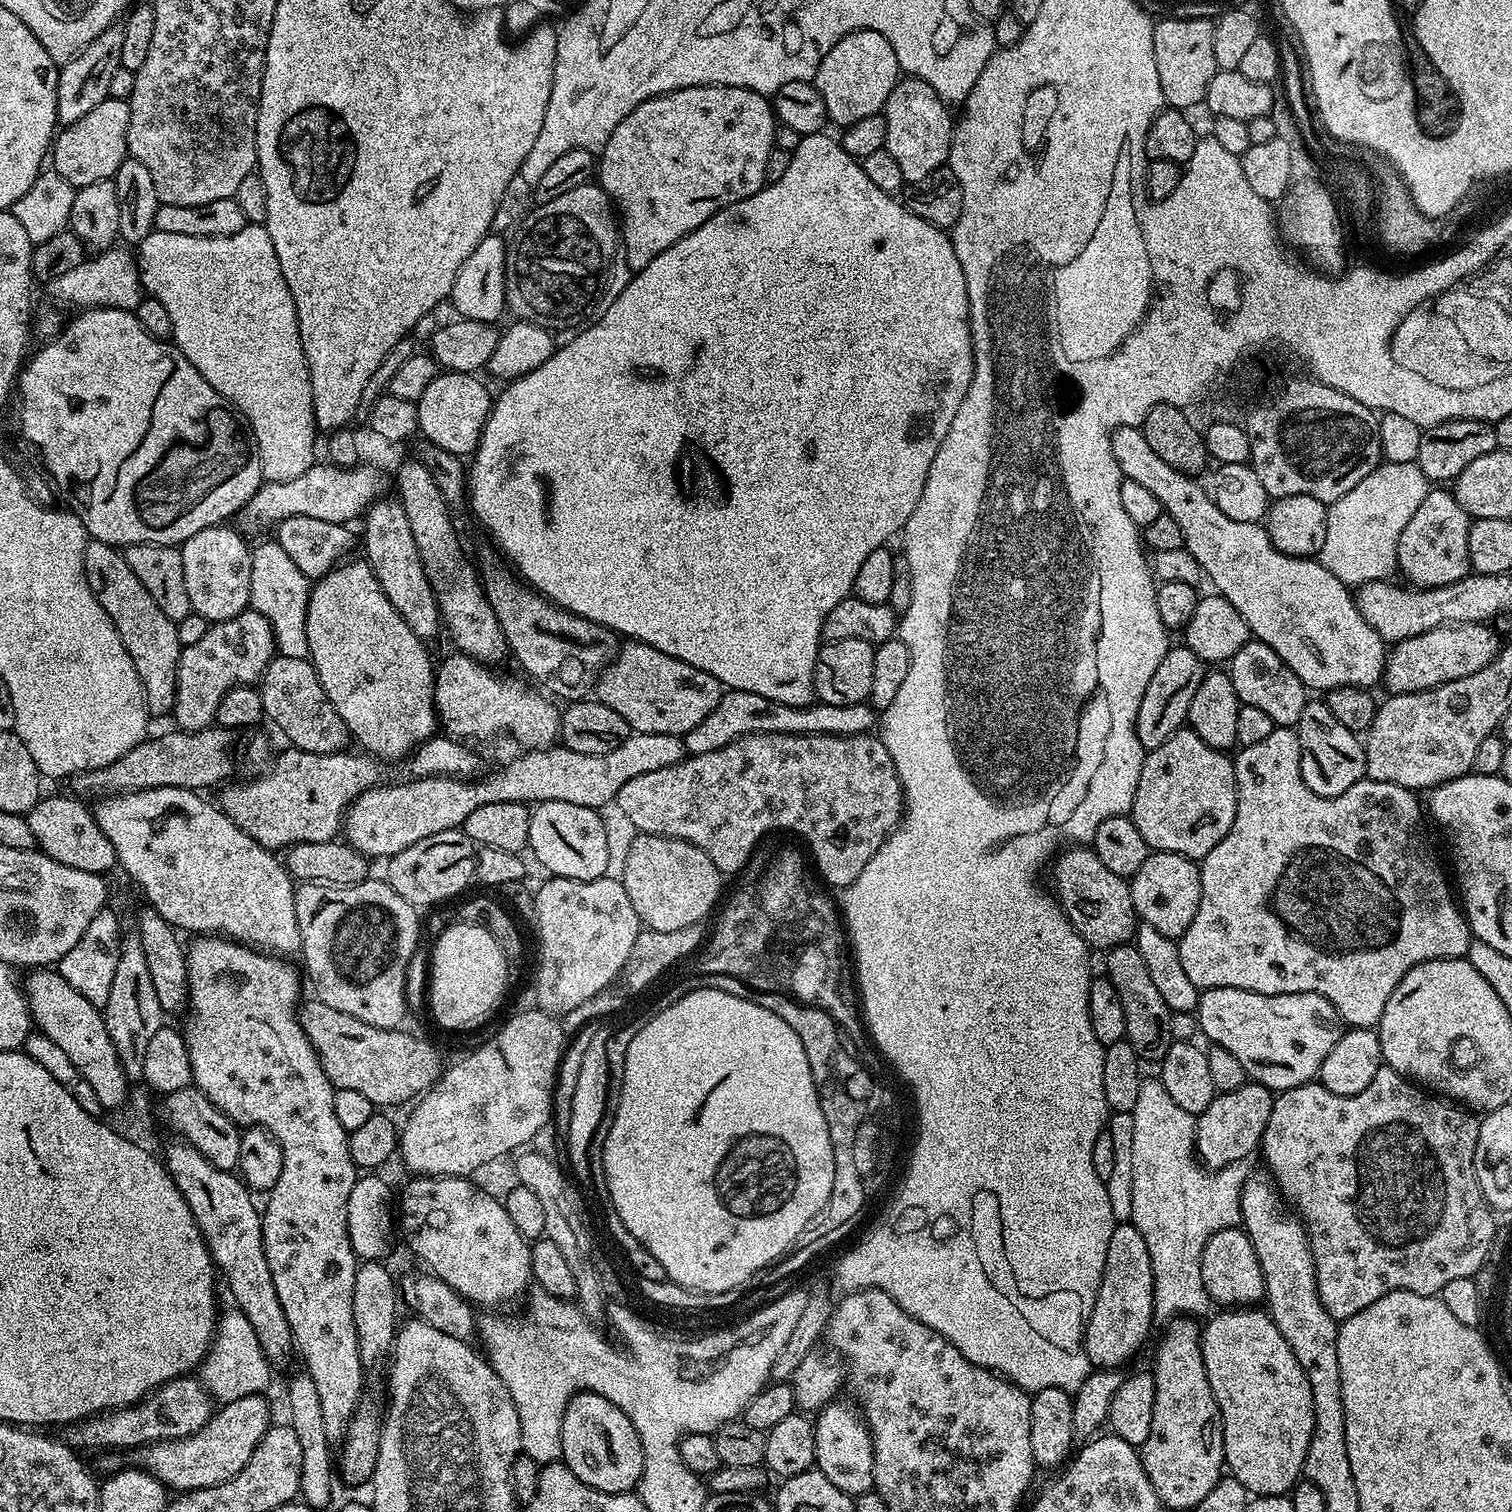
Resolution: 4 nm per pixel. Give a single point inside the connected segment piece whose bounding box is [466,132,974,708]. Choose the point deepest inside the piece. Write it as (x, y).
(825, 325)

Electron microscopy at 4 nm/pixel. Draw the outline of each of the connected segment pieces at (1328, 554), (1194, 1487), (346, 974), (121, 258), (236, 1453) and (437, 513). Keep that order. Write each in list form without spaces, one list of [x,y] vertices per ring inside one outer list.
[[[1416,461],[1410,462],[1382,462],[1350,494],[1342,494],[1340,500],[1328,505],[1326,518],[1326,538],[1322,542],[1322,550],[1318,557],[1320,564],[1338,578],[1338,582],[1349,586],[1359,586],[1375,580],[1388,580],[1391,572],[1397,571],[1396,555],[1398,554],[1398,538],[1402,538],[1402,530],[1406,530],[1406,522],[1414,518],[1422,498],[1430,490],[1430,482],[1426,474],[1422,474],[1420,465]]]
[[[1176,1318],[1163,1330],[1164,1337],[1156,1348],[1156,1365],[1150,1368],[1154,1378],[1154,1418],[1150,1422],[1150,1435],[1146,1442],[1139,1445],[1140,1461],[1156,1491],[1157,1501],[1168,1508],[1188,1508],[1194,1510],[1210,1490],[1220,1480],[1225,1471],[1224,1463],[1224,1423],[1218,1410],[1218,1402],[1214,1398],[1214,1390],[1210,1390],[1210,1382],[1206,1378],[1206,1366],[1202,1362],[1200,1349],[1201,1325],[1192,1318]]]
[[[369,878],[363,880],[361,884],[300,884],[296,888],[296,897],[294,898],[294,910],[296,911],[296,917],[298,918],[298,930],[300,931],[300,950],[299,955],[304,956],[304,968],[303,971],[306,973],[308,971],[308,976],[312,979],[312,988],[314,991],[315,999],[321,1000],[326,1006],[334,1006],[334,1010],[342,1010],[342,1014],[350,1014],[354,1018],[358,1018],[362,1022],[366,1022],[370,1026],[378,1026],[379,1028],[400,1028],[403,1025],[403,1020],[410,1016],[410,1009],[407,1002],[406,996],[406,976],[407,967],[410,965],[410,960],[413,958],[417,949],[421,947],[422,942],[420,942],[420,920],[416,917],[417,909],[410,902],[406,902],[406,898],[402,898],[402,894],[398,894],[391,888],[383,879],[375,880],[375,878]]]
[[[113,246],[105,252],[86,258],[68,273],[52,279],[46,286],[46,292],[56,301],[78,306],[82,310],[110,308],[135,311],[144,297],[135,255],[122,246]]]
[[[263,1395],[247,1396],[221,1403],[215,1409],[210,1422],[194,1434],[177,1440],[163,1440],[157,1444],[145,1444],[139,1449],[139,1463],[145,1472],[157,1476],[169,1489],[187,1494],[199,1488],[218,1486],[238,1474],[252,1461],[258,1442],[262,1442],[273,1423],[272,1412]]]
[[[423,459],[408,460],[396,472],[394,476],[394,492],[398,497],[402,510],[406,510],[406,519],[410,522],[410,531],[414,534],[414,546],[418,546],[418,554],[422,558],[422,566],[426,570],[428,580],[432,583],[432,589],[436,595],[436,605],[440,607],[440,618],[443,627],[448,628],[452,640],[456,643],[457,653],[469,656],[480,663],[496,666],[503,656],[509,655],[508,643],[504,640],[502,626],[494,614],[494,610],[488,601],[488,595],[484,592],[481,577],[468,565],[464,552],[460,549],[460,540],[456,537],[456,528],[452,525],[452,516],[448,513],[450,502],[438,490],[438,482],[434,482],[434,476],[425,466]]]

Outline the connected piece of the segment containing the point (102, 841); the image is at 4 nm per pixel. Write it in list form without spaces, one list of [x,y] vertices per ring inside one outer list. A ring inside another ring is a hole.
[[[71,795],[48,796],[31,808],[28,813],[30,830],[36,839],[36,848],[49,856],[54,862],[62,862],[62,866],[74,866],[78,870],[108,874],[111,868],[117,867],[114,846],[110,846],[110,838],[102,834],[93,809],[88,808],[83,799]]]

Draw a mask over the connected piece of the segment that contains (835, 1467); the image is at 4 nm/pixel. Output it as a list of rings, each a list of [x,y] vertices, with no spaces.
[[[851,1403],[827,1404],[821,1412],[815,1413],[816,1426],[816,1463],[815,1467],[838,1490],[853,1498],[873,1491],[872,1475],[874,1474],[874,1450],[872,1449],[872,1433],[868,1431],[864,1417]]]

